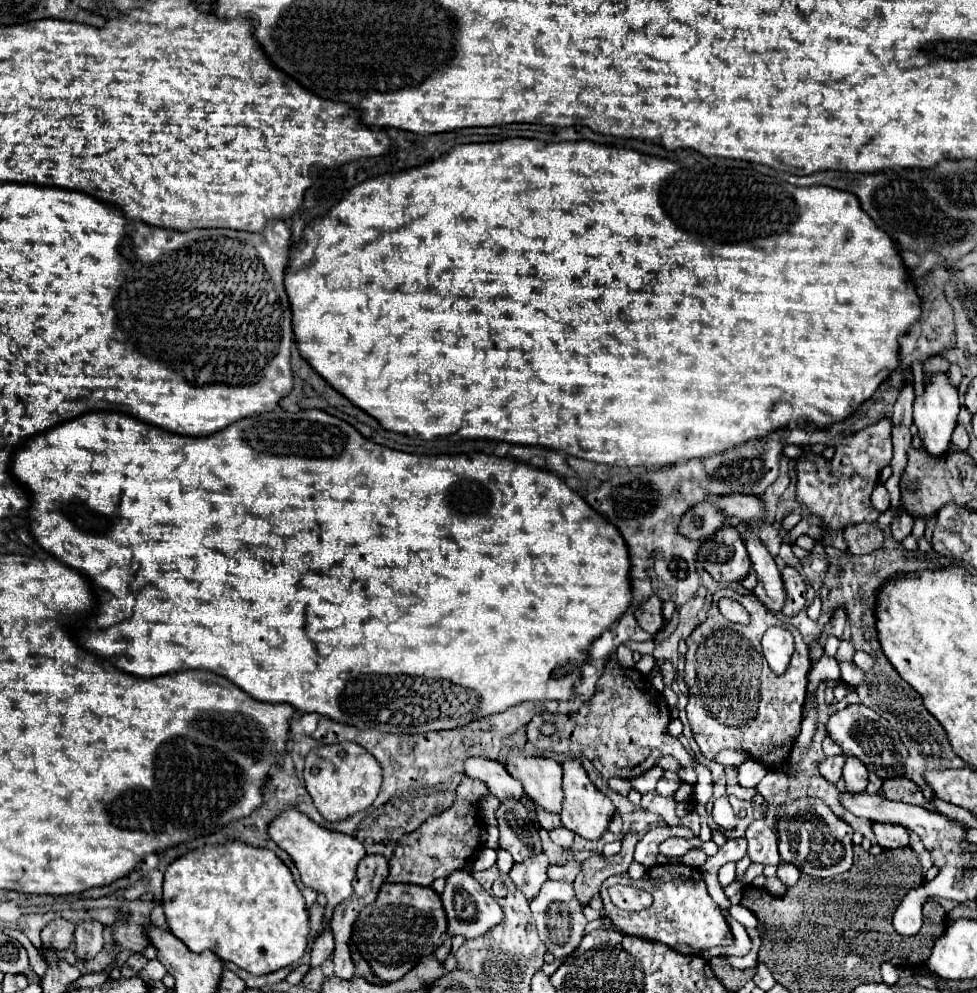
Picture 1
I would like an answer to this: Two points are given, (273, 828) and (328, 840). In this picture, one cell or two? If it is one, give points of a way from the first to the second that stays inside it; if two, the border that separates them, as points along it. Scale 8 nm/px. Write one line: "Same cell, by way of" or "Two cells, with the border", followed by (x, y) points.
Same cell, by way of (300, 839)

